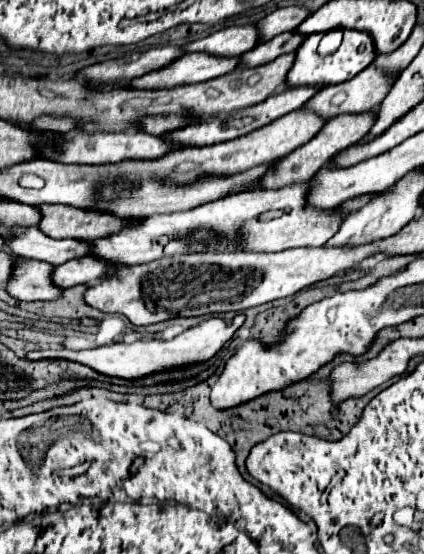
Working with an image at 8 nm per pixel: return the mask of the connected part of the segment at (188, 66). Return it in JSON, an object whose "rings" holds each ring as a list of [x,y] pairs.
{"rings":[[[182,54],[178,60],[170,62],[166,68],[154,70],[140,78],[128,80],[132,90],[160,90],[184,84],[196,84],[204,80],[218,78],[232,72],[240,64],[240,58],[218,58],[210,54]]]}

